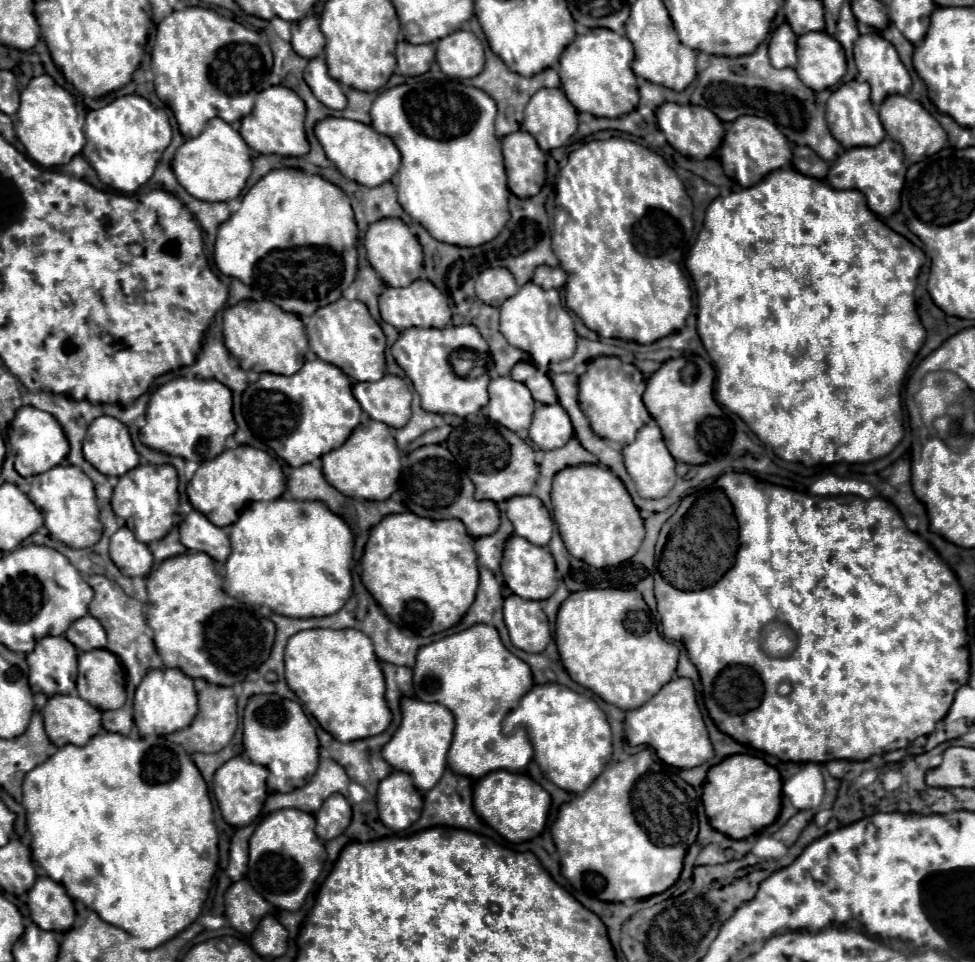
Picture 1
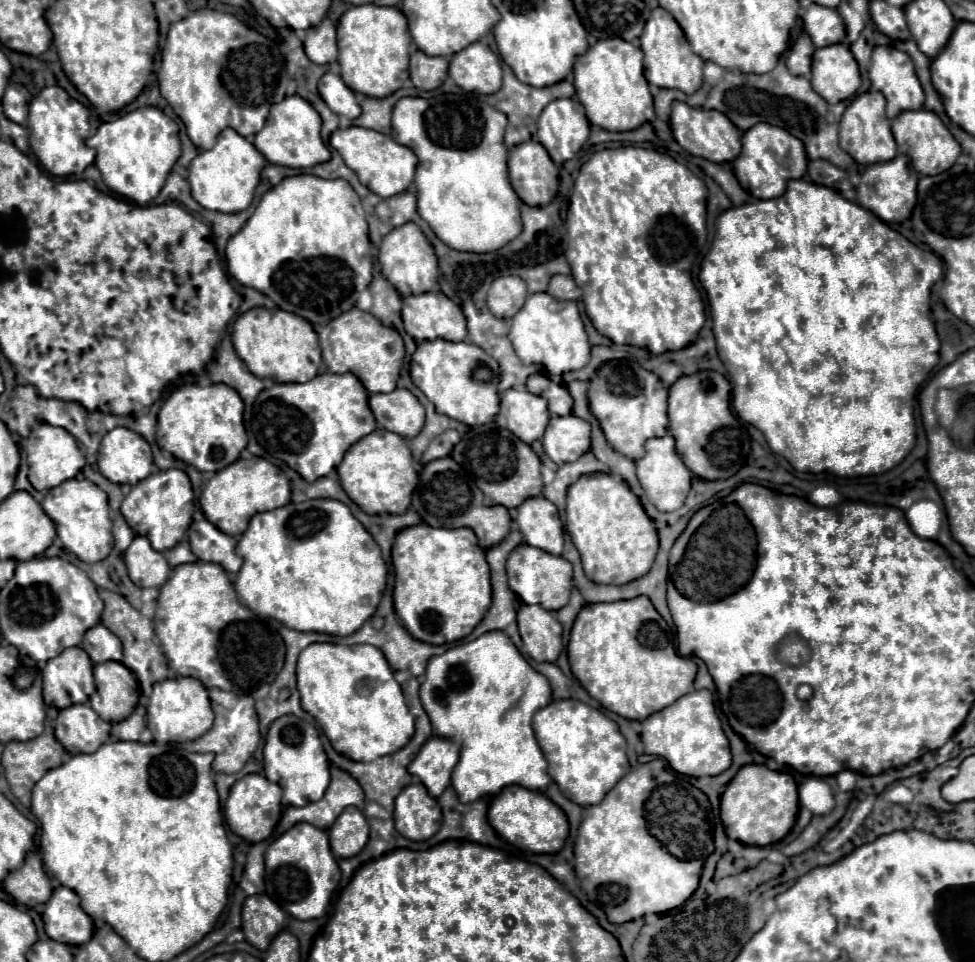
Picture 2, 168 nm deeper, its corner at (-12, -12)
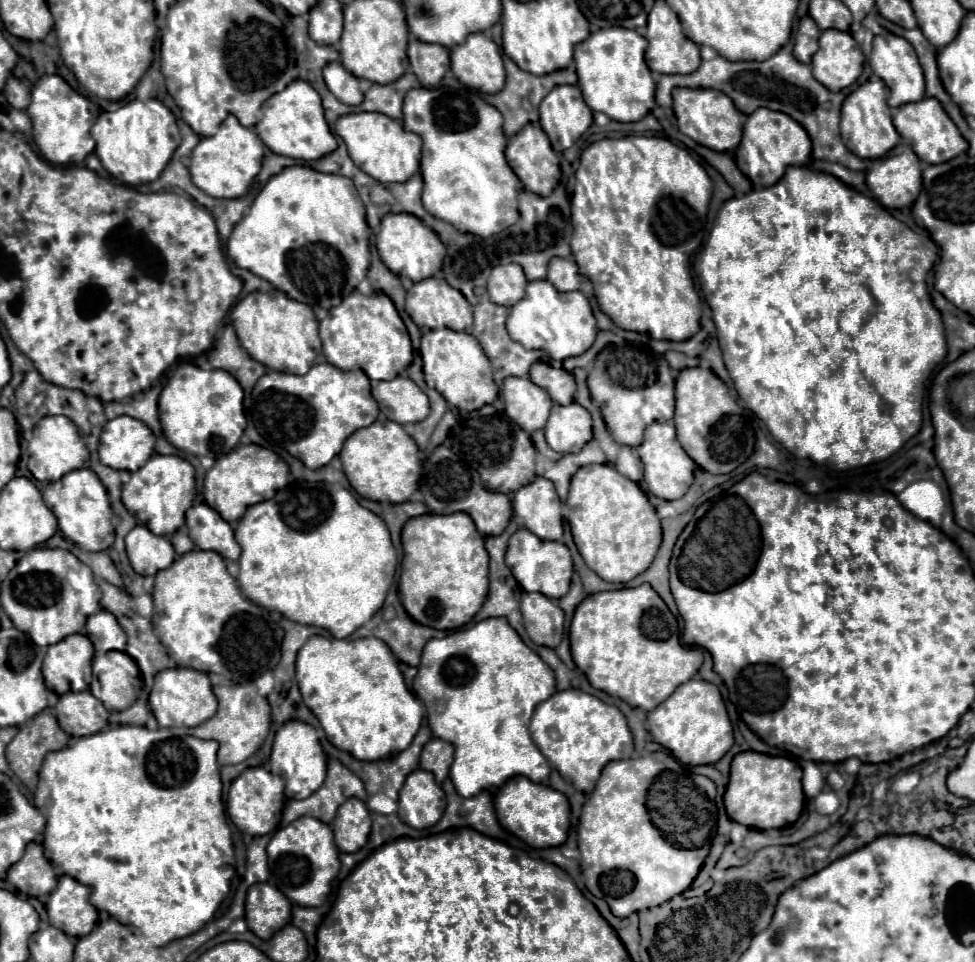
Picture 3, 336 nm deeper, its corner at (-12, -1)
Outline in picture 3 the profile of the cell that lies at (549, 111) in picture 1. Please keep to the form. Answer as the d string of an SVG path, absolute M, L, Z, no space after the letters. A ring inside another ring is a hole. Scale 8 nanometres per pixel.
M558 85L542 99L542 103L540 103L540 125L546 131L546 135L552 143L552 149L556 153L566 151L568 147L574 145L574 141L580 139L580 135L592 125L592 111L584 103L582 91L578 89L578 85Z

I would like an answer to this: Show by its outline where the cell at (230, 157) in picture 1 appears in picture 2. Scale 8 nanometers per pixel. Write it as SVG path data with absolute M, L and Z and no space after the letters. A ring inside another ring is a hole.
M226 128L220 132L218 142L212 150L200 152L188 166L188 182L192 188L192 198L208 208L218 212L242 212L250 206L254 198L254 190L260 182L260 172L264 168L264 156L248 142L244 136Z

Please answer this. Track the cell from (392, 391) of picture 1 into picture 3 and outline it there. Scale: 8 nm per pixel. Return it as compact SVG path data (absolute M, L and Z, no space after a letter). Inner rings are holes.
M398 375L392 381L376 381L372 385L372 395L380 405L380 411L400 425L418 423L430 413L426 393L410 377Z

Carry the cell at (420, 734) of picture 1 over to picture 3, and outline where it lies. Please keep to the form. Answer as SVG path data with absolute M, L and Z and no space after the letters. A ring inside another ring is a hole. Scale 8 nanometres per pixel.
M430 739L422 749L420 767L434 773L436 783L442 783L448 777L452 757L454 757L452 745L448 745L446 741L440 741L440 739Z

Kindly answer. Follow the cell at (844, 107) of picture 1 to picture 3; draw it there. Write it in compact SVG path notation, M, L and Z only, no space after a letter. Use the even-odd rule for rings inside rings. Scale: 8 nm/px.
M872 77L844 99L842 119L840 119L842 141L852 153L856 153L862 159L884 157L892 147L900 143L900 135L892 125L890 107L886 101L888 101L888 87L878 77Z

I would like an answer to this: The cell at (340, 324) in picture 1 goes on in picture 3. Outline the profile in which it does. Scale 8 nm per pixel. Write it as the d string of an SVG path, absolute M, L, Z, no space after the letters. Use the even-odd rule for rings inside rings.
M352 291L348 297L344 297L344 301L338 307L330 309L328 318L319 323L319 336L322 342L322 352L330 365L342 371L362 369L372 381L388 381L400 375L400 371L404 371L412 363L412 357L414 357L406 325L400 319L390 297L384 293L362 295L358 291Z

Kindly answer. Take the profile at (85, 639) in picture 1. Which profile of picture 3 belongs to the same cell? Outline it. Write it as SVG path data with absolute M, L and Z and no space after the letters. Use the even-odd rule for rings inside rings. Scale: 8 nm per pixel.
M106 609L94 613L86 621L86 635L94 643L94 649L98 653L106 651L124 651L126 649L126 633L118 625L116 617L108 613Z

